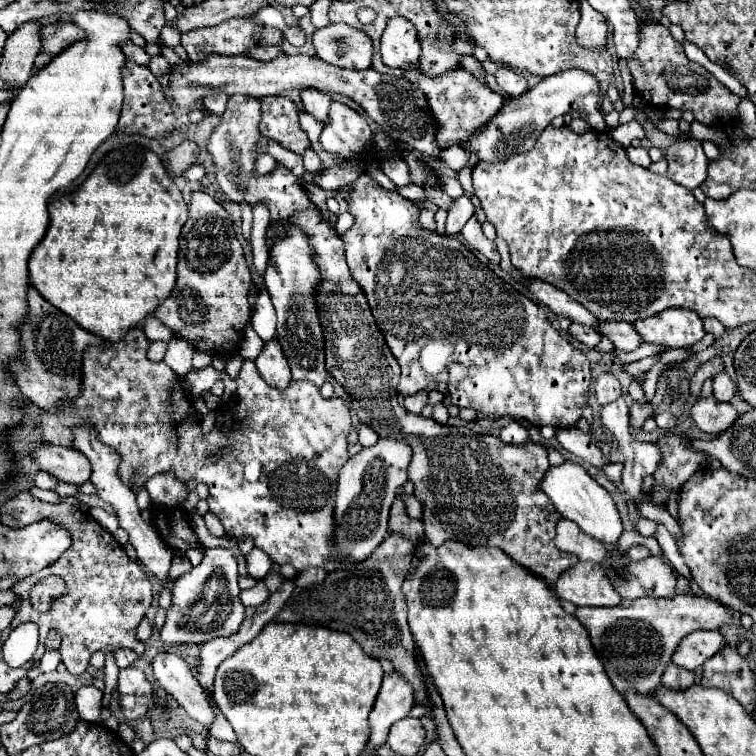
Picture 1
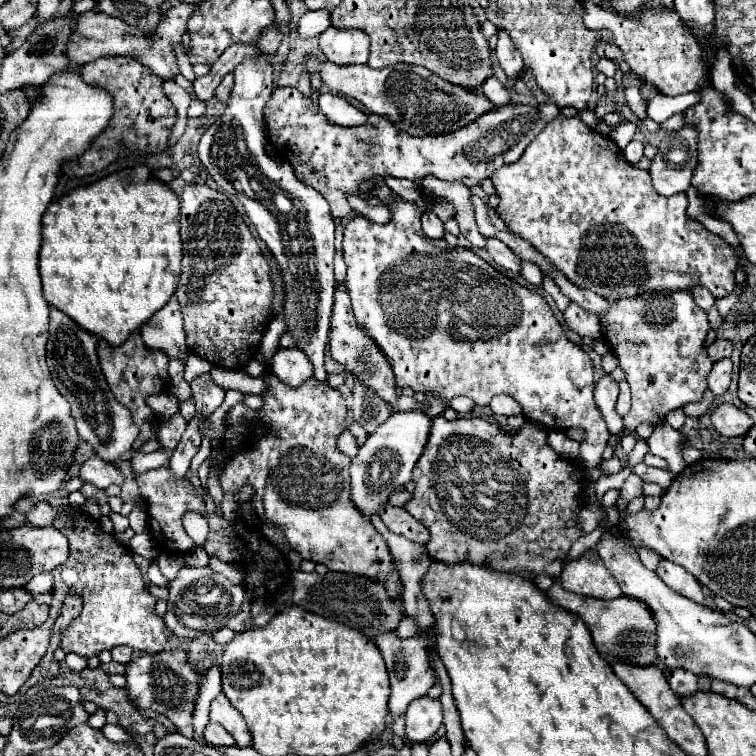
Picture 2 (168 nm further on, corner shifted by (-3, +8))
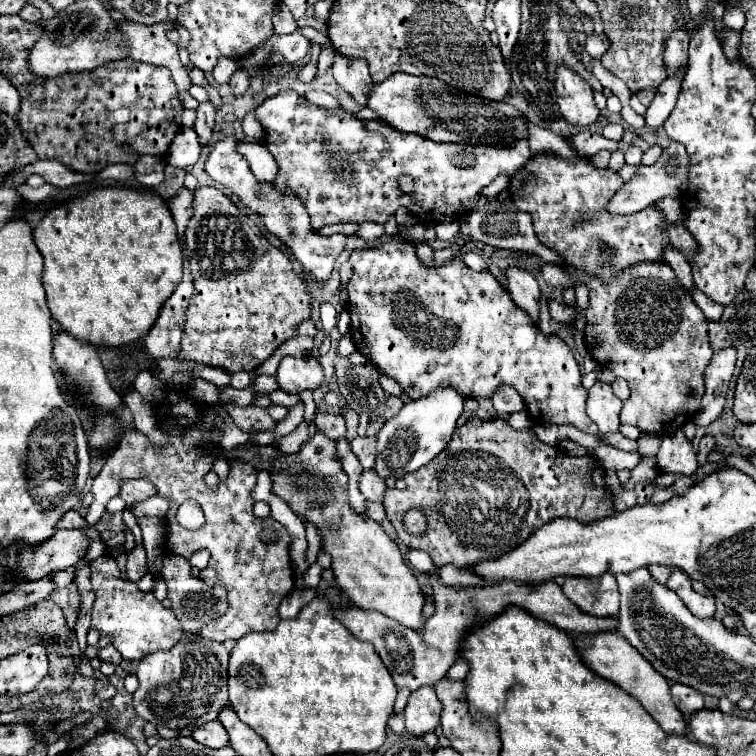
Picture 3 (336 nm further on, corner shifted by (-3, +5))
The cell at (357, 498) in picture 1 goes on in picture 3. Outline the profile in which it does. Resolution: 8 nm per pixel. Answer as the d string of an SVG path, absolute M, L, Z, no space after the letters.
M438 386L434 394L428 394L428 398L406 402L402 410L394 418L390 418L380 430L374 470L382 478L388 476L402 478L404 474L426 466L450 442L456 428L456 420L460 418L462 410L464 410L464 396L452 386Z

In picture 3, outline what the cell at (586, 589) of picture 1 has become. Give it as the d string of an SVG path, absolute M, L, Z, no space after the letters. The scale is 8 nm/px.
M612 572L598 578L572 578L568 576L562 586L568 600L572 600L582 612L598 618L618 616L620 594Z

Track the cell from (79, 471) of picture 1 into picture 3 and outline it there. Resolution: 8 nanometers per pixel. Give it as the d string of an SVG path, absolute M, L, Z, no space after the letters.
M126 480L126 482L122 482L120 496L128 506L132 506L136 502L156 496L156 488L148 480Z

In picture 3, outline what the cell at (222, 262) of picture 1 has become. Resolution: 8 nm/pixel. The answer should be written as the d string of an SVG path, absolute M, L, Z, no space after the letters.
M198 188L194 192L194 216L188 224L188 230L186 230L186 246L190 250L190 266L192 266L192 278L194 278L194 294L190 298L190 304L188 304L188 310L186 310L186 322L184 322L184 338L180 340L180 352L178 352L178 358L182 360L200 360L204 364L210 364L210 366L216 366L216 368L222 368L226 372L250 372L250 370L256 370L264 360L268 360L274 350L284 344L286 340L298 336L298 326L300 322L308 320L310 318L310 312L312 312L312 296L310 296L310 290L306 288L306 274L302 270L296 270L296 264L290 256L286 256L280 248L272 246L264 234L260 232L258 226L252 224L252 220L242 214L242 210L220 190L216 188Z

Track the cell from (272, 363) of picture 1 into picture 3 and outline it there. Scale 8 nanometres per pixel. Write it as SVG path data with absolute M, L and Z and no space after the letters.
M284 356L278 366L276 378L280 388L288 394L298 394L302 390L316 390L324 382L322 366L312 356L308 358Z

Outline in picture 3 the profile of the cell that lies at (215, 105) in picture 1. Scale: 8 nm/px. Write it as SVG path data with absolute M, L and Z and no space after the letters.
M238 70L238 72L232 76L232 80L230 80L230 86L232 86L232 90L234 90L234 94L236 94L236 96L242 96L242 94L248 90L248 86L250 86L248 72L244 72L244 70Z

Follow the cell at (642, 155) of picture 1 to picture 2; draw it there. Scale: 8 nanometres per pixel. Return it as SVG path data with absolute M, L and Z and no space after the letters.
M630 141L622 153L624 153L624 159L628 159L628 163L636 165L644 157L644 143Z

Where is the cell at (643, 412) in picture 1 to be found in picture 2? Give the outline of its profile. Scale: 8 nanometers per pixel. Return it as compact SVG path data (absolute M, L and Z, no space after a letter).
M658 291L640 295L636 299L616 301L610 305L608 313L600 317L600 323L604 339L618 355L620 367L624 369L626 381L632 389L632 409L624 417L624 425L630 431L634 431L644 421L658 425L664 421L668 411L702 399L702 393L706 389L706 377L712 369L712 361L702 349L702 343L708 333L708 317L704 311L700 311L700 307L696 307L696 301L692 299L690 291Z

